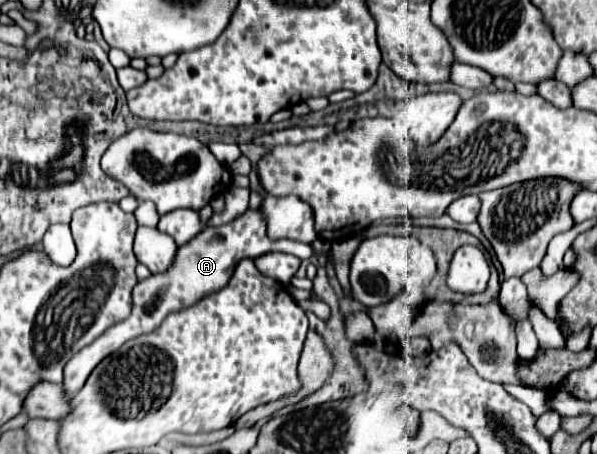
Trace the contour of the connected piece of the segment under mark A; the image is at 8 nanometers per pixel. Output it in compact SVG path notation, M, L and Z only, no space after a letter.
M249 209L243 215L239 215L237 219L233 219L231 223L221 225L221 227L205 227L195 239L191 239L187 245L177 249L177 257L175 257L175 263L171 265L171 271L151 275L149 279L143 279L135 285L131 315L127 319L111 325L99 339L95 339L91 345L87 345L83 351L79 351L65 365L63 387L65 387L67 395L73 397L85 385L87 377L99 365L99 361L105 359L107 355L111 355L113 351L117 351L125 341L155 331L169 313L189 307L195 301L199 301L201 297L205 297L207 293L219 291L223 285L227 285L239 259L245 259L245 257L255 259L269 251L291 253L299 259L309 259L313 255L311 245L305 245L305 243L299 243L293 239L271 239L267 235L267 221L265 221L265 213L261 209Z

